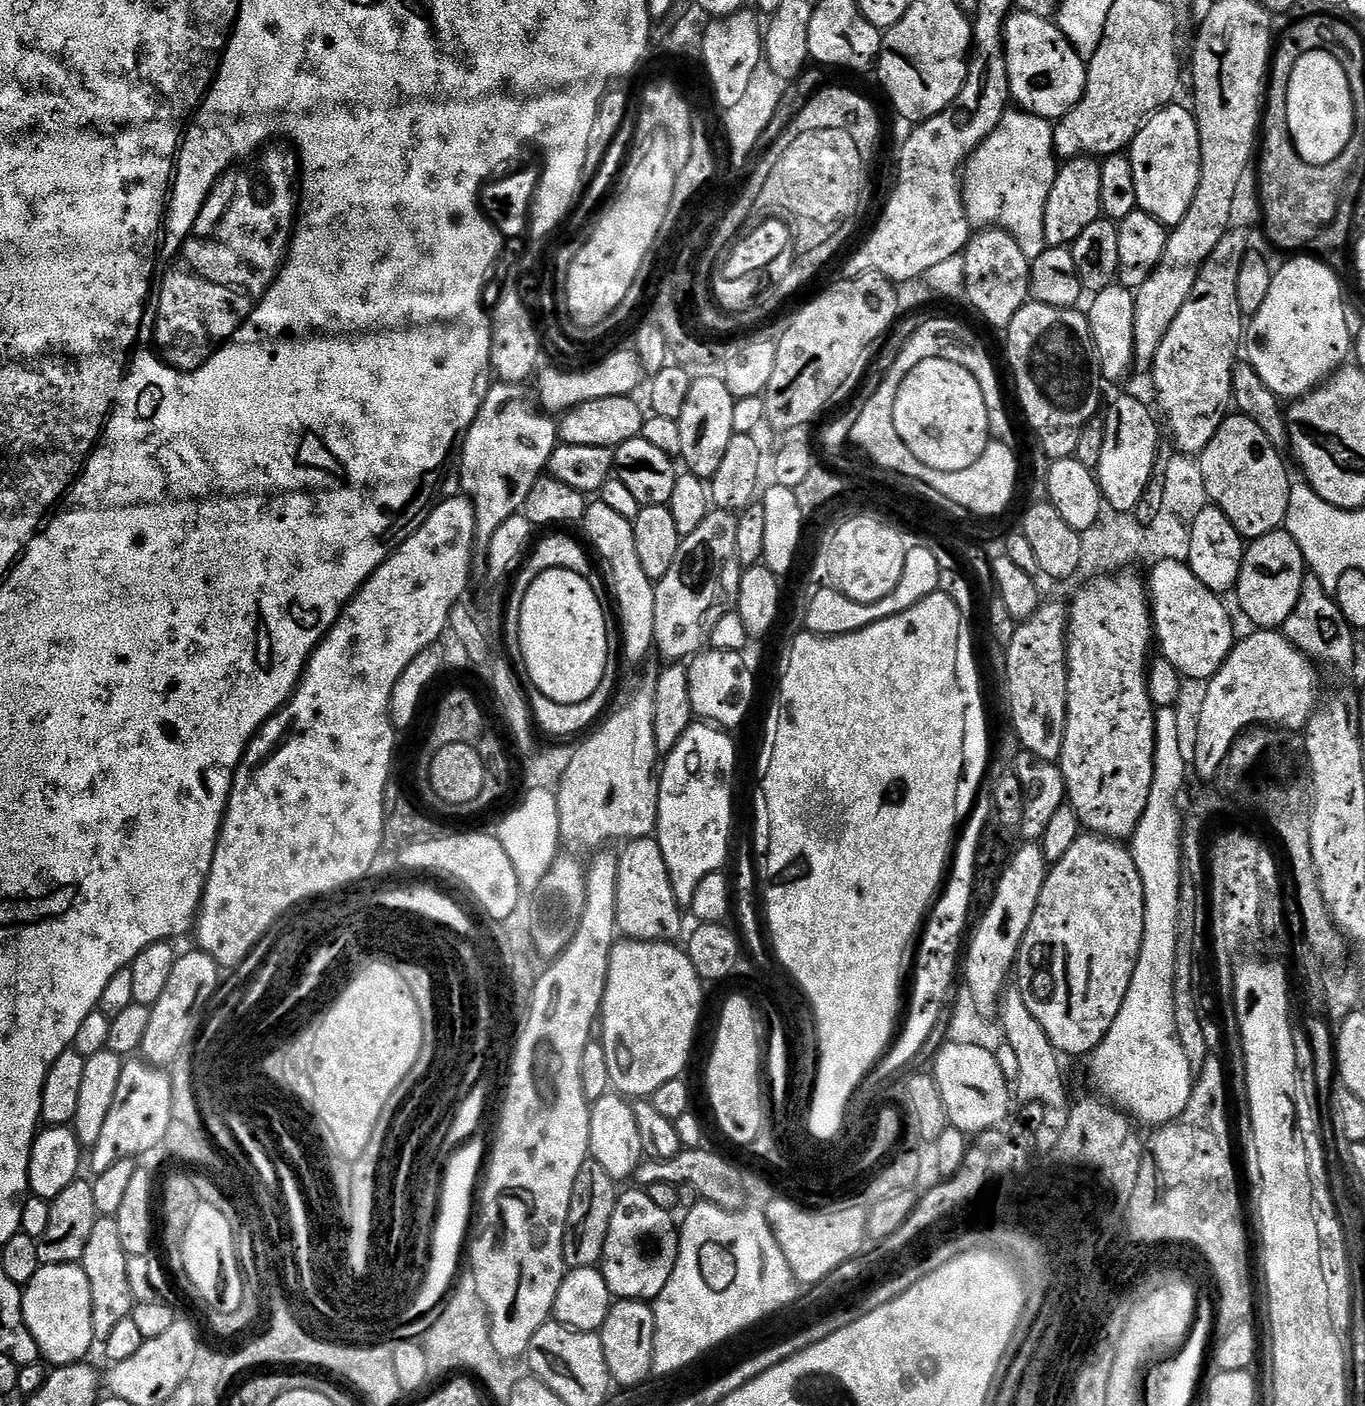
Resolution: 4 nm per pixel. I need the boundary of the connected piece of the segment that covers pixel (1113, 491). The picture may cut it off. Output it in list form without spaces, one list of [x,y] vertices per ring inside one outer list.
[[[1124,396],[1121,400],[1114,401],[1108,416],[1103,417],[1104,441],[1098,479],[1107,507],[1116,514],[1134,512],[1157,471],[1156,443],[1160,440],[1161,429],[1153,409],[1149,405],[1148,408],[1142,401],[1135,400],[1132,396]]]

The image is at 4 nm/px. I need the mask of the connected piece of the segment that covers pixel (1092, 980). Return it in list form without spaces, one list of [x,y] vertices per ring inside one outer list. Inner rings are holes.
[[[1082,834],[1060,861],[1049,867],[1042,894],[1038,894],[1034,918],[1026,926],[1014,965],[1014,980],[1020,983],[1018,995],[1024,1000],[1026,1010],[1037,1020],[1057,1053],[1064,1056],[1087,1057],[1102,1043],[1114,1018],[1118,1018],[1118,1010],[1122,1010],[1142,950],[1142,878],[1131,851],[1120,844],[1123,843],[1099,834]]]

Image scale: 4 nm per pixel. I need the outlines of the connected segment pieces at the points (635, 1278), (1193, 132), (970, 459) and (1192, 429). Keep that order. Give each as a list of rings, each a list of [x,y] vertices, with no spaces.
[[[636,1191],[640,1192],[619,1193],[614,1218],[610,1218],[610,1234],[606,1234],[602,1271],[613,1297],[652,1302],[674,1274],[680,1253],[680,1229],[669,1209],[658,1206],[647,1191]]]
[[[1173,102],[1167,108],[1158,109],[1145,122],[1140,133],[1132,139],[1130,159],[1134,170],[1137,209],[1150,214],[1157,222],[1165,226],[1175,226],[1178,222],[1182,222],[1182,218],[1186,218],[1186,210],[1190,210],[1190,202],[1194,198],[1194,190],[1198,190],[1200,177],[1200,135],[1193,109],[1183,108],[1180,102]]]
[[[930,358],[926,362],[918,362],[918,366],[914,366],[914,370],[910,370],[910,374],[906,374],[906,378],[902,382],[902,390],[898,390],[898,398],[894,402],[894,426],[898,430],[898,434],[906,442],[906,446],[912,451],[912,456],[921,465],[924,464],[936,474],[951,474],[953,472],[961,472],[970,466],[974,466],[974,462],[978,462],[978,458],[986,455],[990,447],[990,418],[986,410],[986,388],[980,385],[981,381],[974,374],[970,374],[970,370],[962,370],[962,366],[954,366],[954,362],[942,362],[942,358]]]
[[[1229,231],[1228,235],[1222,238],[1222,242],[1218,242],[1214,254],[1206,258],[1186,306],[1178,310],[1178,318],[1174,318],[1174,326],[1166,330],[1150,369],[1152,384],[1156,387],[1155,411],[1162,417],[1166,432],[1168,427],[1168,432],[1176,443],[1175,451],[1180,454],[1203,452],[1214,438],[1218,426],[1222,426],[1225,416],[1229,415],[1233,407],[1232,372],[1241,355],[1242,341],[1246,331],[1246,317],[1244,311],[1238,306],[1238,270],[1242,270],[1242,258],[1246,245],[1244,245],[1243,234],[1236,231]]]

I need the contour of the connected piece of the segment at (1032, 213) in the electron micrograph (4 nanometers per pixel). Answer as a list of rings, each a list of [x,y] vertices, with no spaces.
[[[1022,110],[1012,111],[1005,111],[1000,125],[980,144],[978,151],[962,170],[964,212],[968,215],[969,225],[977,229],[995,226],[1010,233],[1018,242],[1018,246],[1022,246],[1022,254],[1026,254],[1026,258],[1031,262],[1038,258],[1036,252],[1044,252],[1040,249],[1040,231],[1043,230],[1046,217],[1047,198],[1058,171],[1056,143],[1052,137],[1054,128],[1049,121],[1041,119],[1040,116],[1030,116]]]

